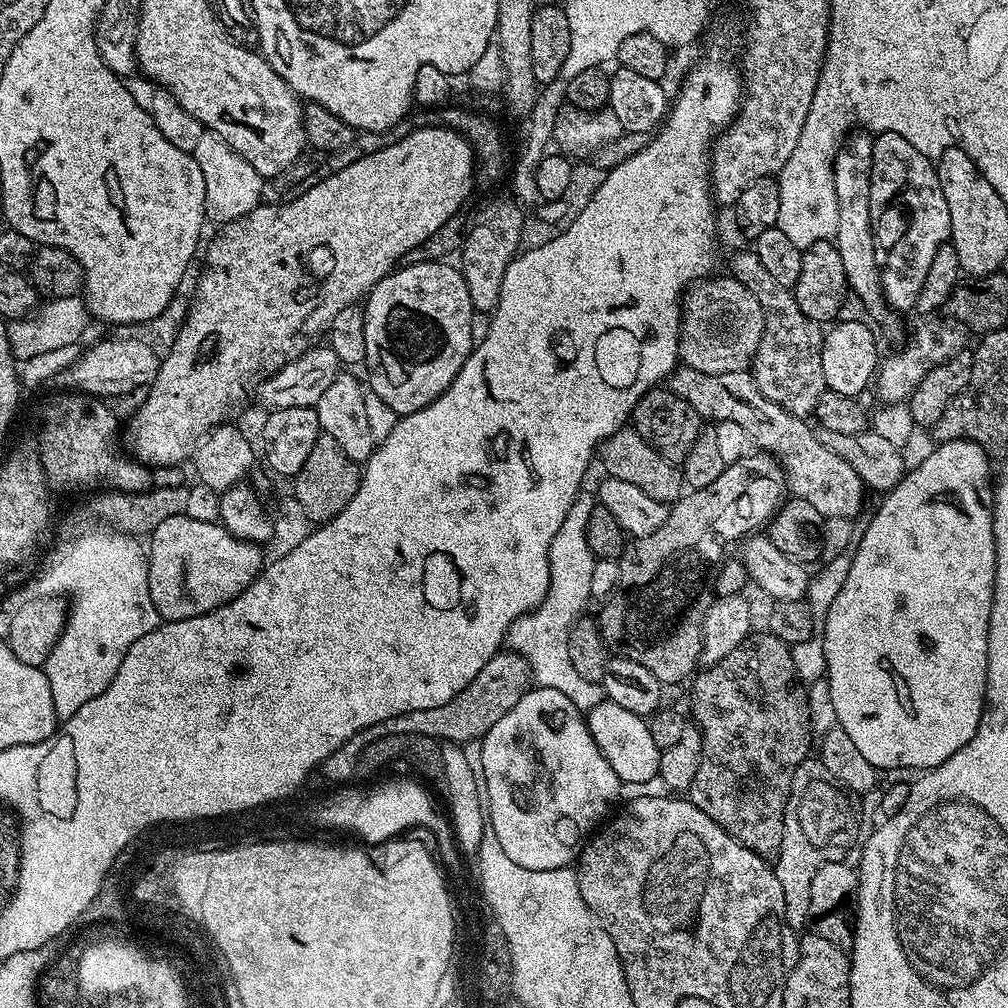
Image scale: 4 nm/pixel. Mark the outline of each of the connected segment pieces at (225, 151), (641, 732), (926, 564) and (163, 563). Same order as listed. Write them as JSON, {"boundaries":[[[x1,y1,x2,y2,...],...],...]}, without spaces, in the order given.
{"boundaries":[[[205,130,192,156,202,169,202,182,206,182,204,214,211,223,213,220,213,225,242,218,262,203,263,196,260,195,264,192,264,184,266,188,265,177,260,176,258,170,254,170,254,166,250,166,250,162,246,162,246,158,235,152,221,136]],[[610,698,601,699,598,706,587,709,586,719,588,729,606,762,618,774,621,785,630,783,648,782,651,779,659,777,660,774,660,754,662,749,654,742,650,735,647,719,623,706,618,706]],[[946,440,935,445,937,448,917,468,909,467,904,477,883,497,877,512,871,513,872,521,867,527,862,542,852,552,850,574,842,582,842,590,834,598,826,618,822,621,822,639,826,654,826,685,832,699,835,723,854,741,860,753,878,770,884,768,936,768,950,754,958,754,962,746,976,736,978,722,984,713,988,694,988,627,990,606,994,598,996,577,996,546,994,544,994,522,992,501,994,499,994,464,988,453,969,440]],[[175,516,174,518,166,518,166,522,162,522,162,526,158,526,150,534,152,540,152,548,147,549,148,553,148,581,150,582,150,598,154,602,154,606,158,610,161,621,167,622,170,620,185,620,186,618,198,618,205,616,207,612,212,612,218,606,222,606,226,602,230,602,234,598,238,598,238,594,242,594,242,590,246,590,246,586,250,586,250,582,256,580,257,574,262,571,266,557,260,553,261,545,251,540,239,540,234,534,230,534,224,525,217,522,211,524,210,522,194,522,194,518,189,516]]]}

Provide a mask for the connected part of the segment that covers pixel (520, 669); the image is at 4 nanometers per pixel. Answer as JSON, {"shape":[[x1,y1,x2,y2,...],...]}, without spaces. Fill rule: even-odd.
{"shape":[[511,650,503,651,497,651,492,655,486,666,478,670,476,677,463,690,454,692,450,702,400,716,400,728,417,728,424,736,461,746,477,738,483,738,490,726,498,722,498,718,502,718,510,710,514,710,514,706,518,706,518,702,534,684,532,667,529,666,527,658]]}

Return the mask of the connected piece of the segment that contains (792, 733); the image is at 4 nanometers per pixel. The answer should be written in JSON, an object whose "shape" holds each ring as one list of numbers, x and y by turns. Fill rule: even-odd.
{"shape":[[770,630,763,631,753,631,741,644,734,646,734,650,730,650,730,654,726,654,726,658,722,658,722,662,709,664,703,670,697,671,691,681,691,684,693,683,692,716,697,720,693,721,698,725,702,738,702,762,698,762,698,774,694,774,694,782,688,787,686,796,694,806,698,806,698,810,705,812,718,826,722,826,722,830,729,832,742,847,749,848,754,854,772,862,776,860,779,851,782,850,784,815,786,814,787,800,790,798,792,775,802,761,809,759,811,752,808,751,811,748,813,751,814,740,812,744,812,708,808,705,807,694,804,693,805,685,797,677,791,647,783,644]]}

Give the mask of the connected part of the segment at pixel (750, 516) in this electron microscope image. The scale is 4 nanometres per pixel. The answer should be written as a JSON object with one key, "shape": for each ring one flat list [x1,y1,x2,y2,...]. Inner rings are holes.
{"shape":[[753,450,746,458,727,465,722,475,710,482,710,486,691,489,681,496,668,508,666,522,662,522,654,534,635,537,620,555,618,586,603,601,601,608,604,609,598,615,600,636,609,649,615,655,638,662,638,666,646,666,646,670,650,670,661,685,680,684,684,679,687,681,700,664,704,615,714,599,714,588,710,583,713,566,725,559,724,547,727,544,735,540,743,541,749,534,763,529,779,513,785,499,786,477,780,461,759,450]]}

